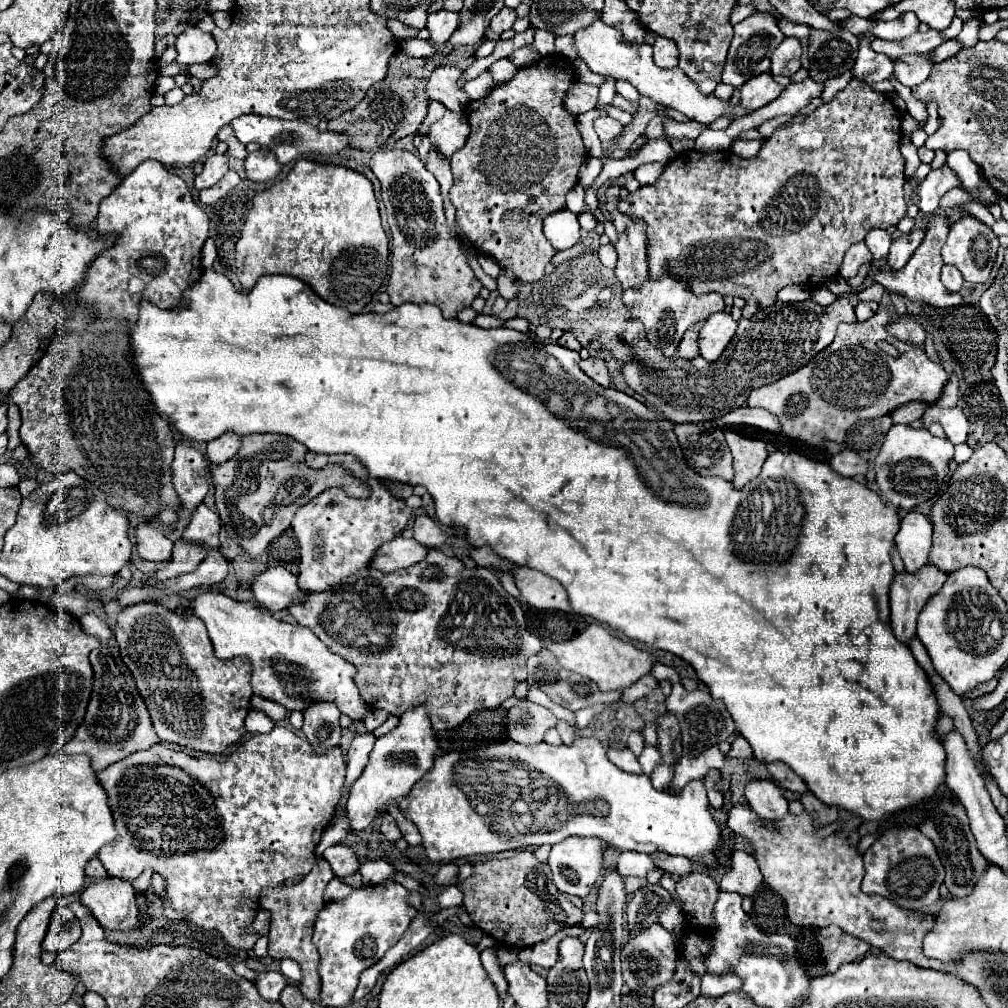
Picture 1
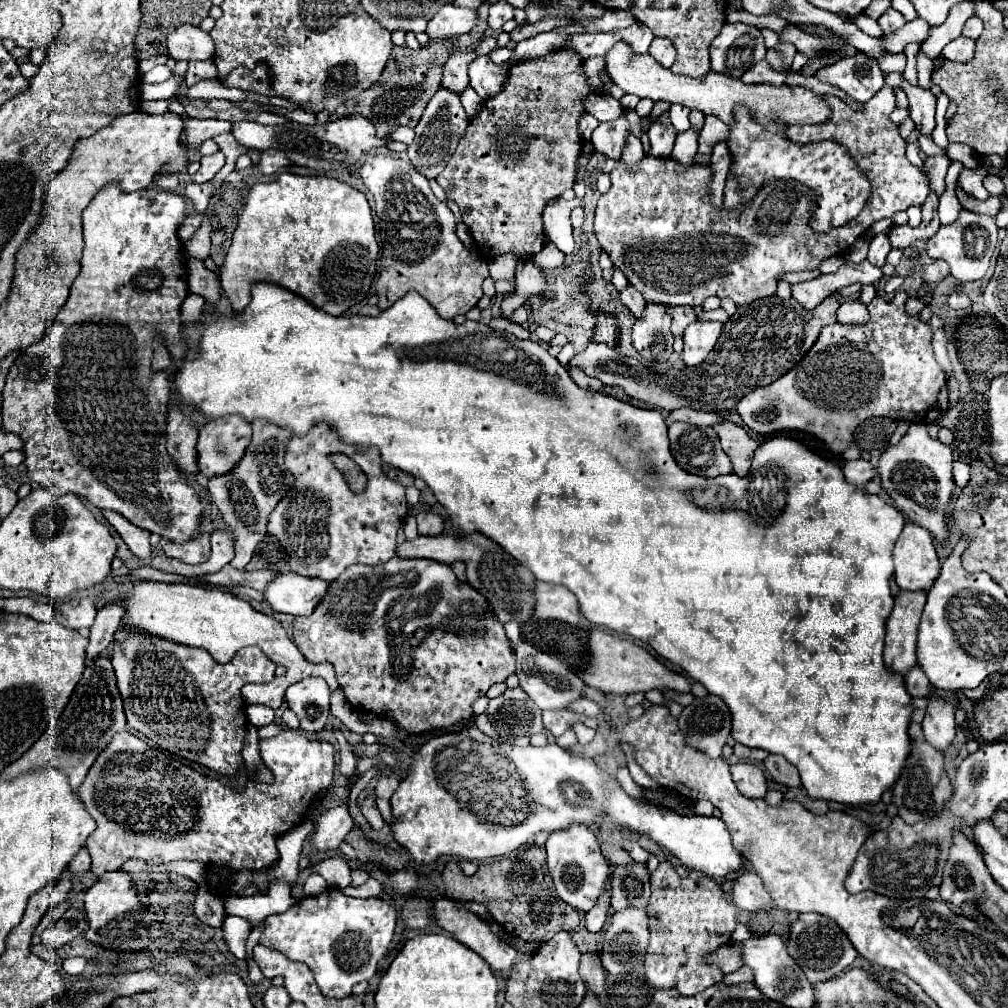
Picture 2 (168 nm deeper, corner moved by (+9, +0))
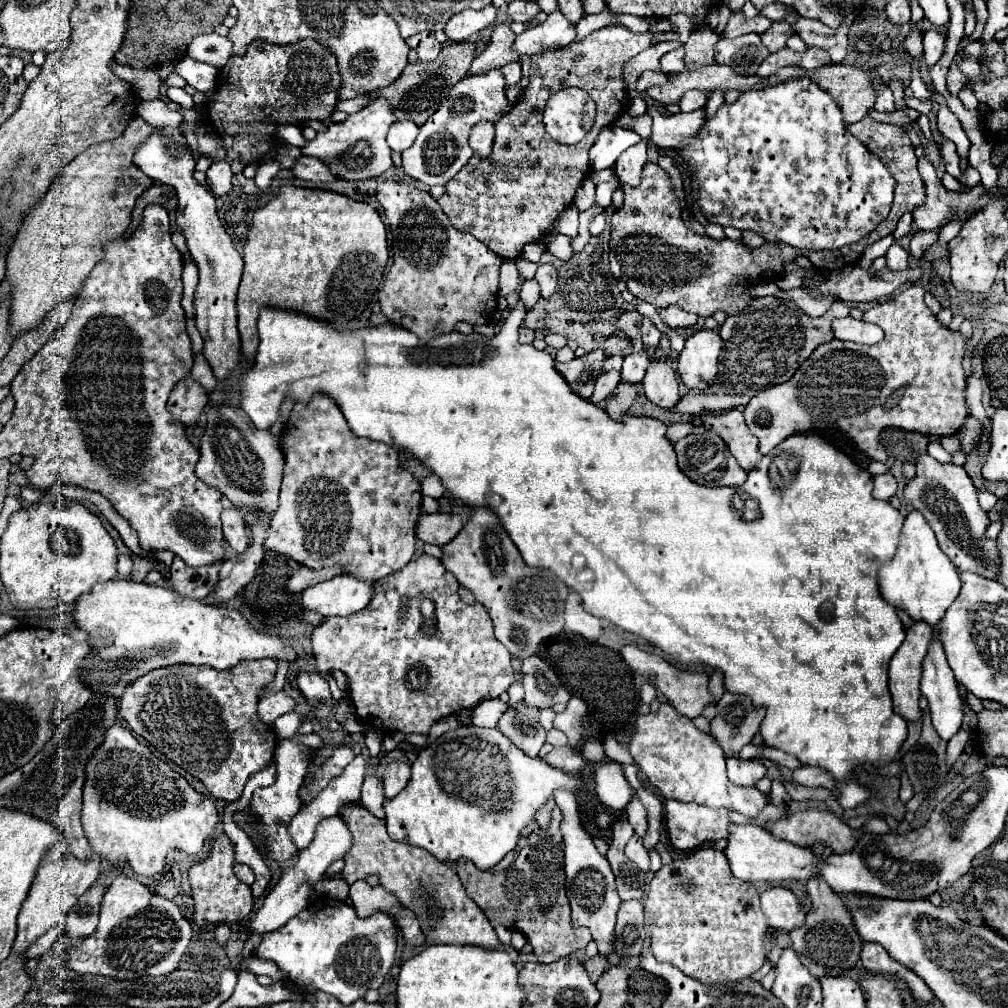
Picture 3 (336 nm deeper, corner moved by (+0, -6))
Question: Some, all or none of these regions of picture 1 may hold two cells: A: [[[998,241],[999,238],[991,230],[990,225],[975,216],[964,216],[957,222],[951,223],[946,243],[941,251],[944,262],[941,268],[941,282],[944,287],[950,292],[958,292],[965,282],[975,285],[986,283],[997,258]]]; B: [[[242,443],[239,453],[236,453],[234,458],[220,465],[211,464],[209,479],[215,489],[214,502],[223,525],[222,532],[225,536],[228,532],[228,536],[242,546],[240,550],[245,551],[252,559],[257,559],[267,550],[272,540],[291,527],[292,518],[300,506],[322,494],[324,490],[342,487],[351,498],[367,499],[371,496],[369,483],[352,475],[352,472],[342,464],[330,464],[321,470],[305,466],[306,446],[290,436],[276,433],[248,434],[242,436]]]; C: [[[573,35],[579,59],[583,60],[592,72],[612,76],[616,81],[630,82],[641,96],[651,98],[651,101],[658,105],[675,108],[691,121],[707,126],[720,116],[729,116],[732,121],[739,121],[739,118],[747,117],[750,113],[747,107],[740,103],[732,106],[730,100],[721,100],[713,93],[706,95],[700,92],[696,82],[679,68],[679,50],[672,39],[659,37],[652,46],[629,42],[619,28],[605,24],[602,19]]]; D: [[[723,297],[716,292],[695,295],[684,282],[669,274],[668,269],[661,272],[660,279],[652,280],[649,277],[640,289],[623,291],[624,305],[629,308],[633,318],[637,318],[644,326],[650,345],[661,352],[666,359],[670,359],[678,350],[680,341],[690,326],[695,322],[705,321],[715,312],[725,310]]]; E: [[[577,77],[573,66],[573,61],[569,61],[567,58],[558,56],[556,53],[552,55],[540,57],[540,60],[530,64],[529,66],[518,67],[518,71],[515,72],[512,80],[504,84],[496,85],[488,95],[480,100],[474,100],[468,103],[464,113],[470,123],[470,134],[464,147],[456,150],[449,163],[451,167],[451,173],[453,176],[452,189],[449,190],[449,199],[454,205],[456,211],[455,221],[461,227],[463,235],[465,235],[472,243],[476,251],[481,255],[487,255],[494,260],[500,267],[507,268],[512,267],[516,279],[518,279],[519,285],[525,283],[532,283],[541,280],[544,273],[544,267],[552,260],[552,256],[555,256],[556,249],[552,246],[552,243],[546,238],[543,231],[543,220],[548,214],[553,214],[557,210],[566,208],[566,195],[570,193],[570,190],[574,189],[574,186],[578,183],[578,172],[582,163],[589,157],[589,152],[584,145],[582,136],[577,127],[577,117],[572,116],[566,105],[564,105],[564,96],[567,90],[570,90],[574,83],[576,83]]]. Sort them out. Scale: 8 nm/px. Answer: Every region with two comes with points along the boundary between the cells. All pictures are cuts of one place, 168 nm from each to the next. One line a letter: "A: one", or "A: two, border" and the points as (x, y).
A: two, border (944, 265), (952, 264), (965, 281)
B: one
C: two, border (652, 46), (653, 61), (660, 68), (678, 67)
D: one
E: one

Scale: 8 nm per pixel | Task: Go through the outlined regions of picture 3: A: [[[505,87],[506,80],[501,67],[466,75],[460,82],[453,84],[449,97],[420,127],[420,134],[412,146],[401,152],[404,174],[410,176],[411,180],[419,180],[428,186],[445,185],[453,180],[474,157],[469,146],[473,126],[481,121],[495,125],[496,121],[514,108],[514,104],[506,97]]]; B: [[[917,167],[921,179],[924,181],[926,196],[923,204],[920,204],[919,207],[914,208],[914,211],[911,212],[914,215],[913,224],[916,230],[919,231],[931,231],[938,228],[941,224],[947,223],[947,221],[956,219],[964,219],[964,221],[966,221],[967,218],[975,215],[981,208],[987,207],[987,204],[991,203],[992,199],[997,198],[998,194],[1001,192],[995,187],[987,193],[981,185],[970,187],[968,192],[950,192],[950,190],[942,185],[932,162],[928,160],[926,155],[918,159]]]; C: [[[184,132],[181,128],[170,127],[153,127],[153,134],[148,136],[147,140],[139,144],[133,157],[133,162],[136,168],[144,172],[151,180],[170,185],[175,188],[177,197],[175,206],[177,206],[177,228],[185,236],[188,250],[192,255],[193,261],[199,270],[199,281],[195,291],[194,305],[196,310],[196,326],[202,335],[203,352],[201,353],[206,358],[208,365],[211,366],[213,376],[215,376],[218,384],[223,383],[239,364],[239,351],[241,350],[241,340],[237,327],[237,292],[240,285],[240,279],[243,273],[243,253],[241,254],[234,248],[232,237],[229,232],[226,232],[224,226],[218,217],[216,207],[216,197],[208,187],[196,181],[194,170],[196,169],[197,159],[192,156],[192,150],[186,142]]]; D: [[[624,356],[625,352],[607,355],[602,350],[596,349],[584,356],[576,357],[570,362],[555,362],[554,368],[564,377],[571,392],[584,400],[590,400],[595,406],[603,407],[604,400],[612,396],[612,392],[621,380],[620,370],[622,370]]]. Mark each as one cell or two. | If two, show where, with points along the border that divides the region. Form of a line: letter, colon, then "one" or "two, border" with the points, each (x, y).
A: one
B: one
C: one
D: two, border (608, 355), (602, 363), (600, 373), (594, 380), (590, 399)

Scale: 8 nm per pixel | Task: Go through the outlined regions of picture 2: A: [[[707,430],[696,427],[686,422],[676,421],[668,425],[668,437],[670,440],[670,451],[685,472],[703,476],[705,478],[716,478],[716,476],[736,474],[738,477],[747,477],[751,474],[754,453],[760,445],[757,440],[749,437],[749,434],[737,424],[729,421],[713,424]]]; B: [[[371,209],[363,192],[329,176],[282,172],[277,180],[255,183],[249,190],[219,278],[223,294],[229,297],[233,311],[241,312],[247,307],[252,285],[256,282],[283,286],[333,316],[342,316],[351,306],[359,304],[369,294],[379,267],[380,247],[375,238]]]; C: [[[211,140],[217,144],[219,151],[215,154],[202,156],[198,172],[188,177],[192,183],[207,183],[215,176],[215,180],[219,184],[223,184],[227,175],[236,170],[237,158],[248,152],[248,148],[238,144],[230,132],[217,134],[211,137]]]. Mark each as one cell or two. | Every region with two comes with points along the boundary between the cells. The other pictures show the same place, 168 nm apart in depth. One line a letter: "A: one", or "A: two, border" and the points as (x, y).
A: two, border (711, 427), (718, 437), (722, 451), (729, 458), (732, 472)
B: one
C: two, border (219, 148), (223, 154), (224, 163), (216, 172), (216, 175)

